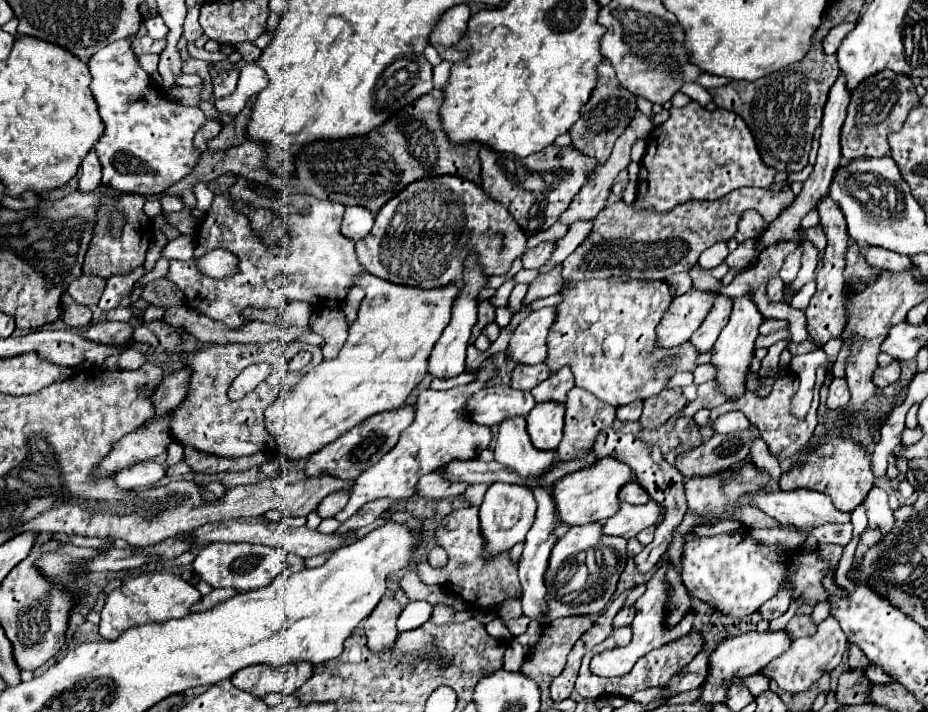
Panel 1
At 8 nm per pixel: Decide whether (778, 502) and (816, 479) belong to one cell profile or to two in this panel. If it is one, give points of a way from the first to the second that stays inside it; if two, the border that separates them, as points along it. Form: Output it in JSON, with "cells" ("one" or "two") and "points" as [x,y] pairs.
{"cells":"two","points":[[781,490],[795,491],[796,489],[803,488],[819,490],[819,492],[826,493],[830,497],[836,509],[851,514]]}

